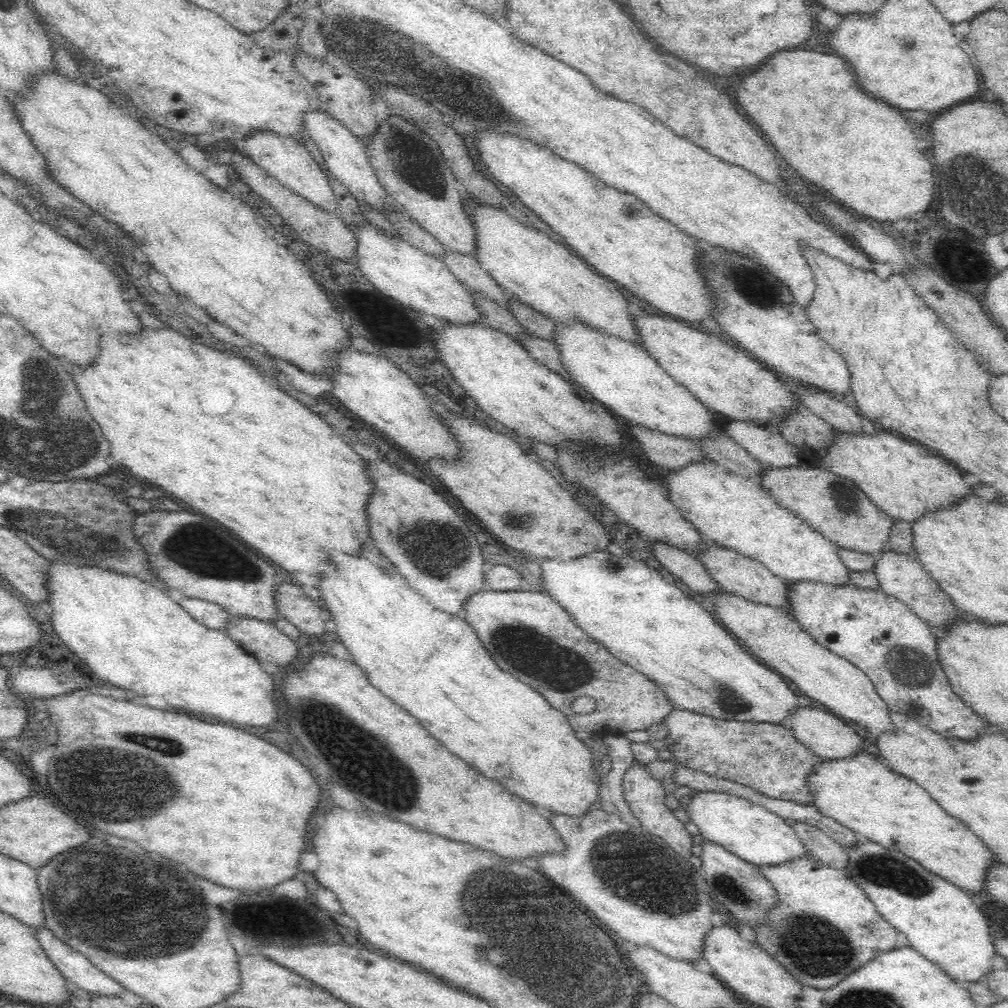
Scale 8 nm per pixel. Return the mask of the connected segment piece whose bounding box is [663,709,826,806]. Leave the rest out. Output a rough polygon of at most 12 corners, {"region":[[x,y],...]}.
{"region":[[676,709],[671,758],[816,805],[826,761],[769,722]]}

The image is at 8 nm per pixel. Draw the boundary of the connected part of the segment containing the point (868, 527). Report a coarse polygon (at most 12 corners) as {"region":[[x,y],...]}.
{"region":[[816,466],[759,484],[836,548],[887,552],[895,519]]}

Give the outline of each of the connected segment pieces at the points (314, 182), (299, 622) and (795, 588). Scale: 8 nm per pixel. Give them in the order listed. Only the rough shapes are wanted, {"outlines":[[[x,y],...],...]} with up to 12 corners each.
{"outlines":[[[272,133],[243,144],[252,163],[319,210],[338,202],[304,147]],[[295,581],[279,586],[279,609],[302,634],[320,637],[330,616]],[[791,585],[794,618],[892,711],[949,739],[989,722],[931,626],[882,590]]]}

